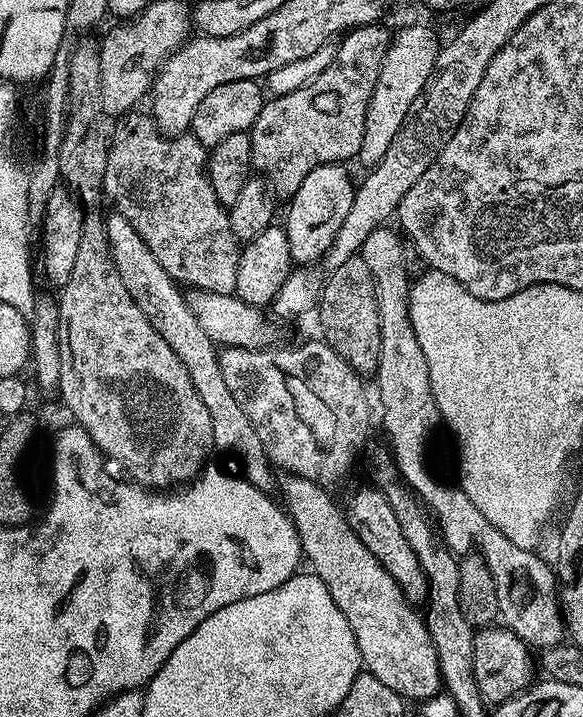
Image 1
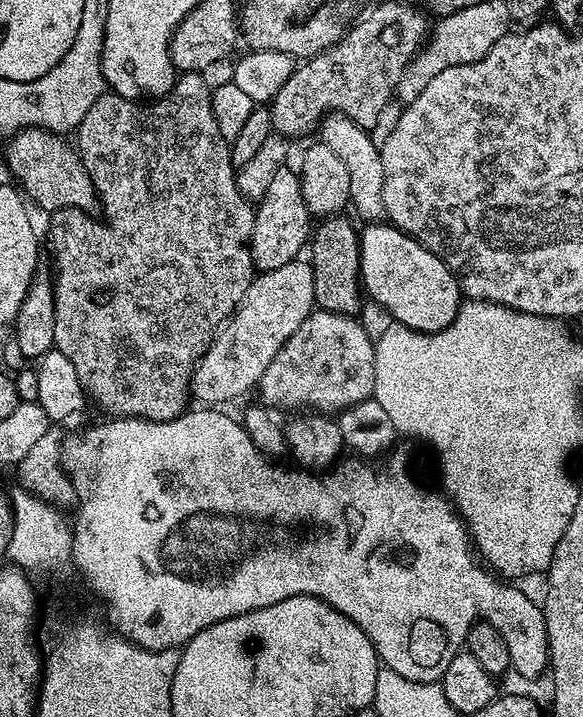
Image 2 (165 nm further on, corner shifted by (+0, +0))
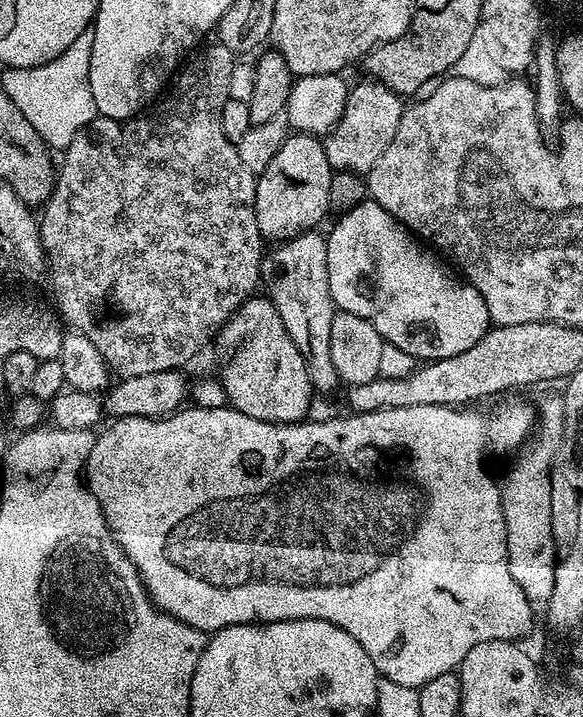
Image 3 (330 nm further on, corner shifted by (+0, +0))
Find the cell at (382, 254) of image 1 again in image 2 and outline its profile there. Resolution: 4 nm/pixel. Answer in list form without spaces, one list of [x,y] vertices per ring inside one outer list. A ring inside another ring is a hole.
[[[329,112],[318,125],[319,143],[330,146],[338,159],[346,165],[350,177],[350,198],[348,199],[351,211],[356,211],[364,222],[380,222],[386,217],[386,201],[382,199],[382,158],[380,149],[372,141],[369,129],[358,126],[350,118],[340,112]]]

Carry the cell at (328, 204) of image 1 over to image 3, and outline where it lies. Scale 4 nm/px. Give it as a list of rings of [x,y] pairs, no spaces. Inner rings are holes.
[[[364,78],[361,84],[353,83],[348,89],[342,118],[322,140],[328,165],[333,170],[367,174],[382,150],[390,146],[390,138],[394,138],[394,130],[398,130],[405,107],[405,101],[378,80]]]

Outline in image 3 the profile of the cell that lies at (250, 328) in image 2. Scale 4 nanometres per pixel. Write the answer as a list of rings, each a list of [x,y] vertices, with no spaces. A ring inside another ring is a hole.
[[[173,370],[125,376],[117,381],[118,384],[116,386],[114,384],[103,397],[93,392],[65,389],[50,402],[51,421],[62,429],[91,429],[101,420],[104,410],[109,415],[108,417],[115,419],[123,416],[160,419],[173,414],[185,403],[188,384],[187,381],[184,382],[184,374],[183,371]],[[101,399],[104,399],[104,406]]]

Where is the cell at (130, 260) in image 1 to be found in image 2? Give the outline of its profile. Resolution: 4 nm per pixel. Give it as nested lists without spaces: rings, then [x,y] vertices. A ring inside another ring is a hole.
[[[23,128],[7,141],[8,149],[2,156],[3,163],[8,166],[9,177],[18,185],[19,191],[32,204],[36,203],[44,214],[63,208],[80,208],[89,214],[99,213],[101,205],[95,184],[77,149],[64,140],[67,139],[63,135],[49,132],[47,128]]]

